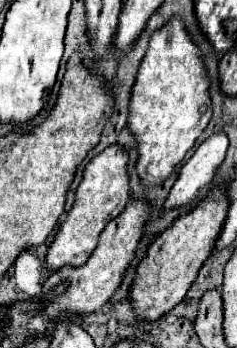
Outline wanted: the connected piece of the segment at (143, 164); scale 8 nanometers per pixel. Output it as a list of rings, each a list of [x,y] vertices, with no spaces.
[[[172,19],[150,37],[128,103],[128,129],[138,145],[136,173],[144,187],[162,185],[208,125],[212,117],[208,85],[200,49],[190,41],[180,19]]]

